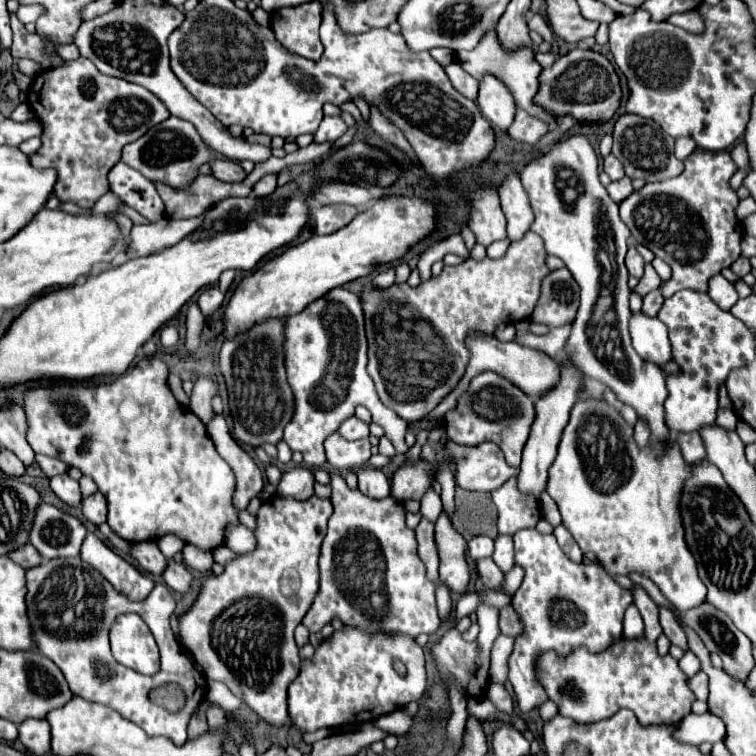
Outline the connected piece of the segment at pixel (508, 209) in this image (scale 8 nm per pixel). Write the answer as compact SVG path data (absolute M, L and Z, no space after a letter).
M511 170L501 182L499 196L501 196L503 214L507 218L507 236L509 240L519 240L533 222L533 210L527 192L523 190L521 178L515 170Z

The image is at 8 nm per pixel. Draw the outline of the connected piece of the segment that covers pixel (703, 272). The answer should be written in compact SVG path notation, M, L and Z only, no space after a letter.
M693 152L683 164L685 170L679 176L645 184L645 200L639 192L633 192L631 198L619 204L621 220L631 230L633 240L647 246L673 268L673 276L661 286L665 298L683 288L707 292L707 280L723 268L729 268L741 252L739 242L743 234L735 218L739 198L729 188L729 178L737 166L729 152Z

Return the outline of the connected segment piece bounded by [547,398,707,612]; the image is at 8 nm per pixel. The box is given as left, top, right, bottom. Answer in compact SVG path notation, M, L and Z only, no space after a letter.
M583 398L571 410L571 420L563 430L559 452L549 468L547 494L557 502L563 516L563 526L573 534L579 548L587 554L593 552L597 560L611 574L639 572L651 578L663 596L679 610L691 610L703 604L707 588L699 580L693 554L687 550L683 538L683 526L679 516L679 494L685 478L689 476L689 464L683 460L675 440L669 442L667 452L657 460L651 448L639 450L633 442L633 428L627 426L621 414L603 400Z

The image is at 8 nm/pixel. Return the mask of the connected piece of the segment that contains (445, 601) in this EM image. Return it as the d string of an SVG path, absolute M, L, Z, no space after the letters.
M444 585L438 586L436 590L436 603L439 612L439 617L445 621L450 621L452 601L450 590Z

